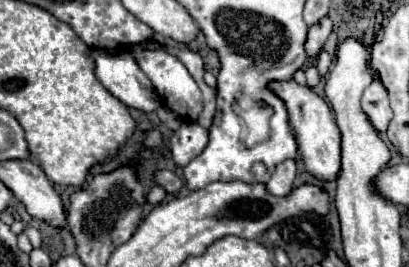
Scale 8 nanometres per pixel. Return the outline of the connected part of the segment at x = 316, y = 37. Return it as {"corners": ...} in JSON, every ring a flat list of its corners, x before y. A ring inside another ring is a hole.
{"corners":[[324,16,318,24,310,26,310,30,308,30,308,38,306,38,306,46,304,46,304,50,306,50,308,56,314,58,314,56,322,50,322,46,326,44,326,40,328,40,332,28,334,28,334,24,332,24,330,16]]}

